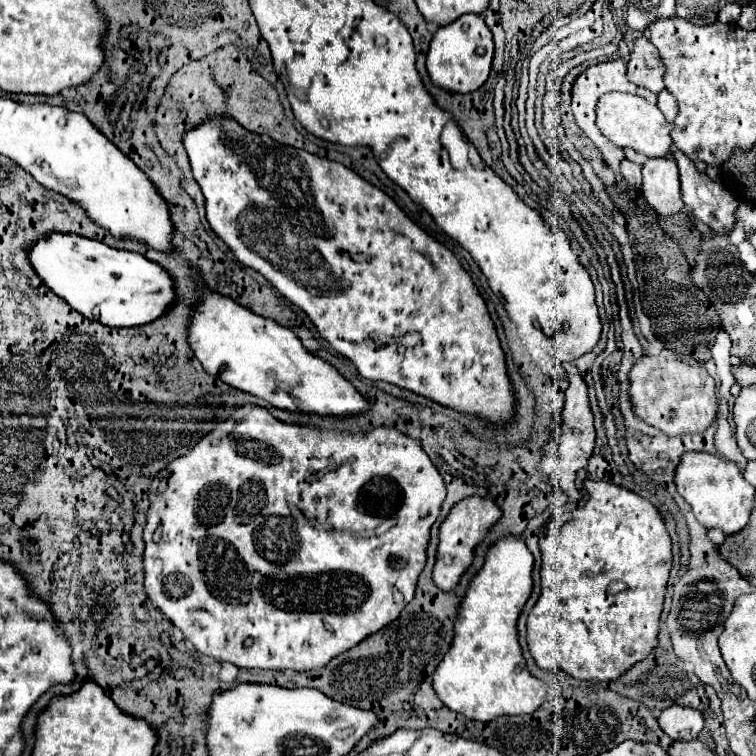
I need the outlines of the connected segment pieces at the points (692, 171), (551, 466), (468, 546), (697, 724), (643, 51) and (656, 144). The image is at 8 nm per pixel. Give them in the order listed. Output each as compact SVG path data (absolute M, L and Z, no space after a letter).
M672 149L672 157L676 159L676 165L680 169L680 181L682 181L682 201L686 205L686 211L690 217L696 217L702 221L714 235L732 235L736 227L736 209L738 209L738 199L722 185L712 181L708 175L702 175L696 171L694 163L678 149Z
M564 363L564 367L568 373L568 381L570 381L566 395L564 395L564 411L562 411L562 419L560 419L558 427L552 431L552 441L548 443L548 447L544 451L544 457L538 465L538 471L544 475L546 481L556 483L568 495L570 501L578 501L580 493L574 487L574 477L576 477L576 471L582 469L586 465L588 457L592 455L592 449L594 449L594 425L592 425L594 417L592 417L592 411L588 405L586 383L580 377L576 365Z
M464 497L462 501L458 501L448 517L442 521L440 525L440 533L438 533L438 551L436 551L436 565L432 571L432 579L436 583L438 589L448 591L454 589L462 577L462 573L470 567L472 563L472 553L474 547L484 539L484 535L488 533L488 529L496 523L496 519L500 519L500 509L484 497Z
M672 705L672 707L668 707L668 709L664 709L660 713L658 725L660 725L660 729L670 739L676 739L676 741L692 741L702 731L704 719L702 719L702 715L700 715L698 709Z
M638 37L634 41L634 49L630 51L630 61L626 71L628 81L632 81L638 87L650 89L652 93L660 93L664 89L662 75L664 75L664 65L656 55L656 47L646 37Z
M606 93L596 103L596 125L604 137L608 137L618 147L630 147L646 157L666 157L672 149L670 129L672 123L664 119L660 109L648 103L644 97L630 93Z

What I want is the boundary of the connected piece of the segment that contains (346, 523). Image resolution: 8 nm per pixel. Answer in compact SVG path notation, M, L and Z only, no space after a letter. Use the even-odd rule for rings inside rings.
M240 405L240 407L234 407L232 417L228 417L224 421L214 421L214 429L208 435L204 435L186 455L170 461L164 471L170 473L166 477L166 481L160 481L160 485L156 487L156 477L154 477L152 483L150 483L150 489L148 489L148 501L150 501L150 505L148 505L148 511L146 511L146 525L144 525L144 545L146 545L144 547L144 587L146 587L146 593L156 603L156 607L184 633L184 637L196 647L196 651L200 651L200 653L204 653L208 657L214 657L216 661L230 661L236 667L246 667L246 669L296 669L296 671L318 669L318 667L324 667L332 657L340 655L342 651L348 651L350 647L358 645L362 639L366 639L368 635L380 631L392 619L396 619L400 615L400 611L406 607L406 603L412 601L418 575L422 573L422 569L426 565L426 545L428 545L428 537L430 537L430 527L436 521L436 517L440 513L440 505L442 505L442 501L446 497L444 481L440 481L440 473L438 473L436 465L430 461L430 457L426 455L426 451L422 449L420 441L414 439L414 437L404 435L396 427L382 425L382 427L376 427L376 429L370 429L370 431L358 431L358 433L352 433L352 435L350 433L344 433L344 431L322 431L322 429L316 429L316 427L310 427L310 425L284 423L284 421L276 419L266 407L260 407L260 405ZM366 483L372 483L372 493L374 491L384 491L384 487L390 487L390 515L384 515L384 513L382 515L380 513L366 513L366 511L358 509L356 497L358 497L358 491L362 489L362 485L366 485Z

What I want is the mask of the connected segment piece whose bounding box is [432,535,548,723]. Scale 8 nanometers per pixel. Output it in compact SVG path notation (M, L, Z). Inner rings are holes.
M504 535L486 551L482 569L470 581L454 621L454 639L432 673L438 699L468 719L490 721L498 715L526 715L536 711L548 687L526 669L518 645L516 621L532 593L532 553L520 535Z

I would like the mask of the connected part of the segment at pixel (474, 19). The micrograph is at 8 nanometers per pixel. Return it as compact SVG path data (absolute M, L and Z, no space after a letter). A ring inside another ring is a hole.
M462 15L450 25L438 27L430 41L430 51L426 57L426 69L432 79L432 83L440 89L452 91L452 93L472 93L478 87L484 85L490 73L494 43L492 33L486 27L484 19L480 15ZM478 47L484 47L484 55L478 55Z

